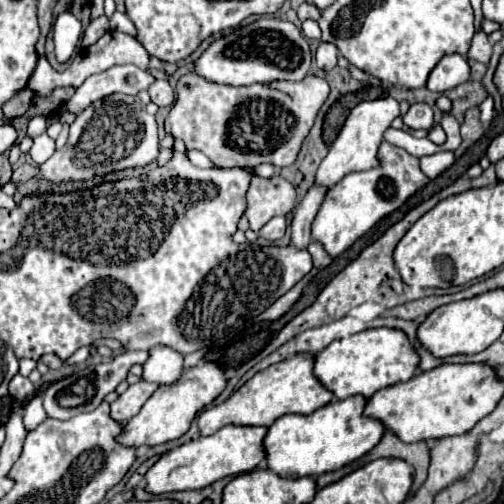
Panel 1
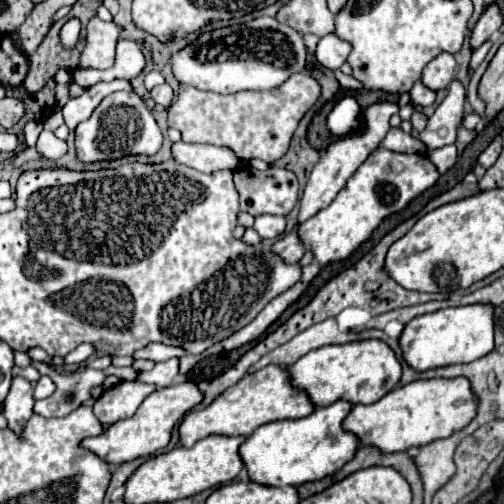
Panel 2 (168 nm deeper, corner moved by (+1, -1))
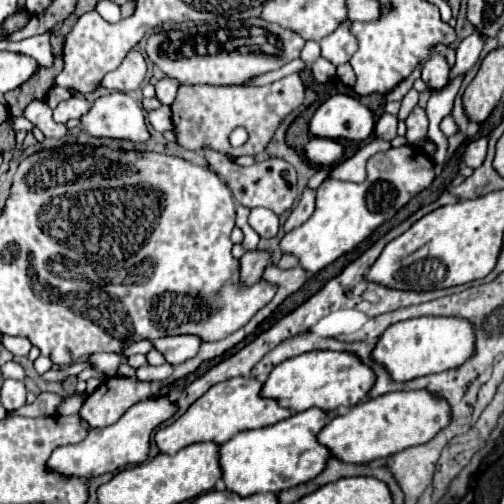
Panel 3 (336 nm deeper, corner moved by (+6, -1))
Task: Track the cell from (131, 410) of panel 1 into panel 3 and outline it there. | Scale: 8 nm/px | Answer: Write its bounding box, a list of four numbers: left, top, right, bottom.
[79,376,149,428]

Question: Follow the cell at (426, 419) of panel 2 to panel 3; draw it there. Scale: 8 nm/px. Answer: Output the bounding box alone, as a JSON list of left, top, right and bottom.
[319,390,451,464]

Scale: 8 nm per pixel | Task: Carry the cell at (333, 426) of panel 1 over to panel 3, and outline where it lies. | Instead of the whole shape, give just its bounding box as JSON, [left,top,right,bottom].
[219,408,331,496]

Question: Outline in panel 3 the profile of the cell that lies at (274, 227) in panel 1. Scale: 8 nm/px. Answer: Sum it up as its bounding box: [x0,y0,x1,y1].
[249,208,279,238]

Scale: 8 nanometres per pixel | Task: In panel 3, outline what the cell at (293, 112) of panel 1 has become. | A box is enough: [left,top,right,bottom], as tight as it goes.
[171,74,305,158]

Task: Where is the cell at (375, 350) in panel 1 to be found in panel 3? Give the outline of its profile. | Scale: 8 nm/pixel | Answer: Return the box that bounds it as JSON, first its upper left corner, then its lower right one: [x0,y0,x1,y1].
[263,350,375,412]

